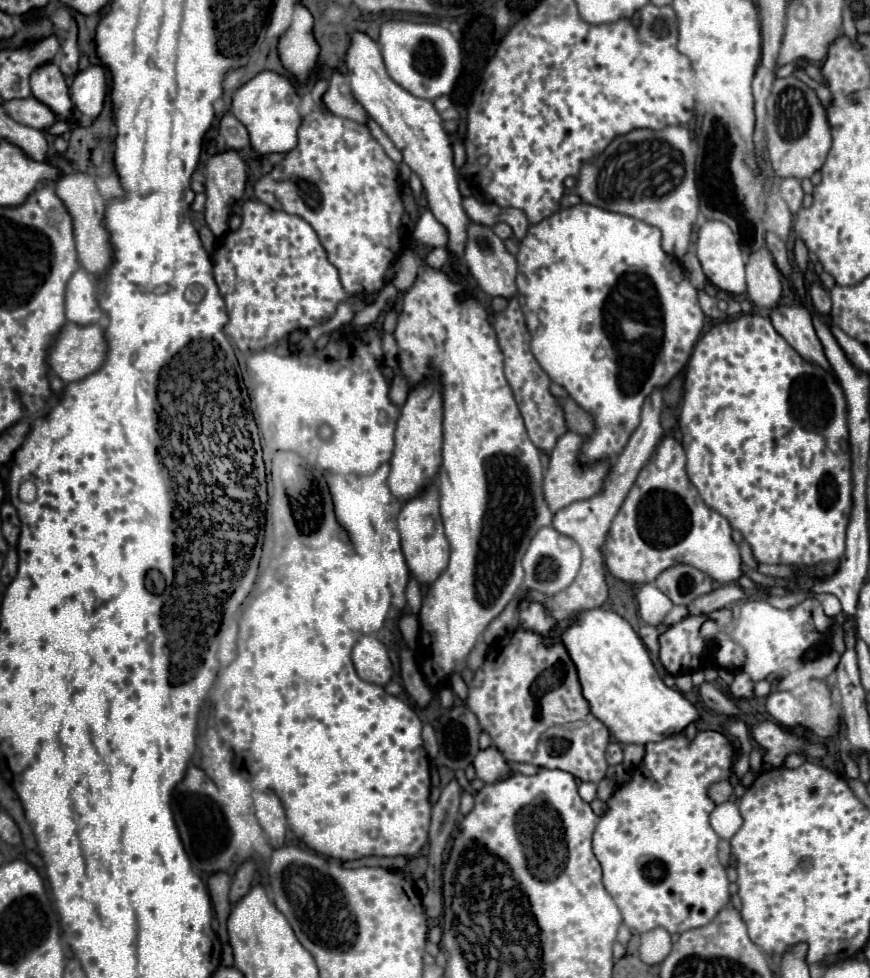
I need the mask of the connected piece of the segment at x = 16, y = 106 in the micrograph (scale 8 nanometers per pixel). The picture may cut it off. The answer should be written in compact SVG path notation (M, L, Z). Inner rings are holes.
M34 96L24 98L24 100L8 100L8 102L4 102L4 110L16 122L26 124L36 130L48 130L52 124L58 122L58 116L46 104L36 100Z

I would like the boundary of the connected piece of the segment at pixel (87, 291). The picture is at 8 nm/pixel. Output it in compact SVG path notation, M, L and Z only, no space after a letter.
M80 268L66 286L66 320L78 326L96 324L104 318L96 296L96 282Z

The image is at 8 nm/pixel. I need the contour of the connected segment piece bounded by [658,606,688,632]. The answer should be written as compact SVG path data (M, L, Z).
M676 606L676 608L672 608L672 610L668 612L668 616L664 618L664 622L658 626L658 632L664 632L664 628L672 626L674 622L682 620L684 616L688 616L688 608L686 608L686 606Z

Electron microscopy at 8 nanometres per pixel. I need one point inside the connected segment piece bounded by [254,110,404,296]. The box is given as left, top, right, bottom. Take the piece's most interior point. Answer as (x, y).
(338, 178)

